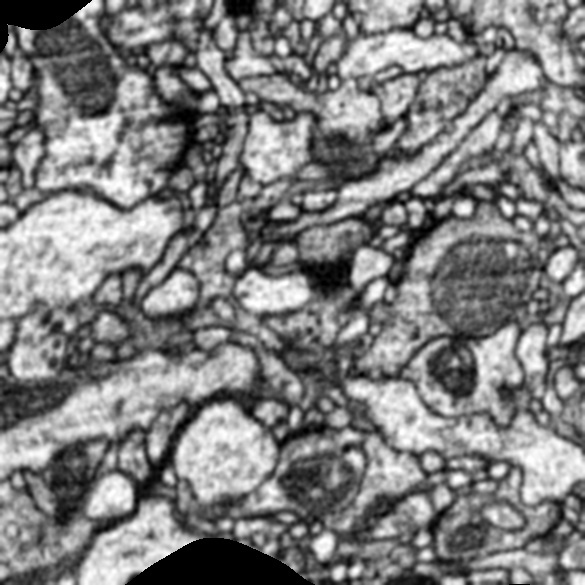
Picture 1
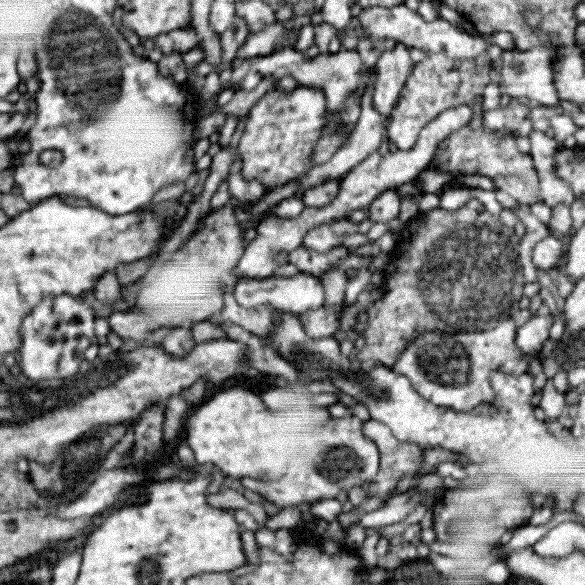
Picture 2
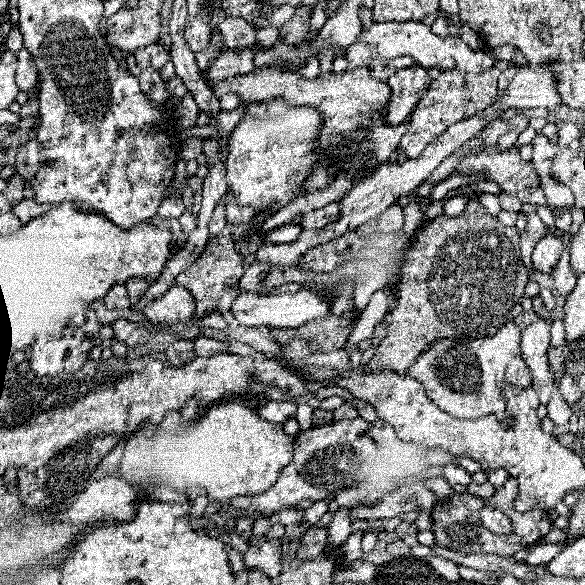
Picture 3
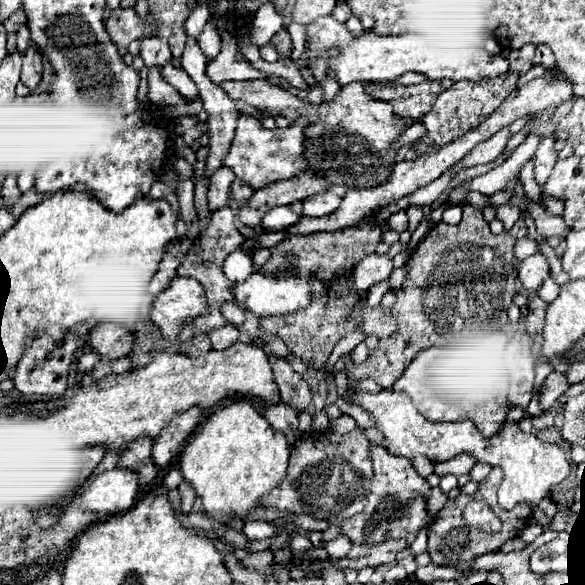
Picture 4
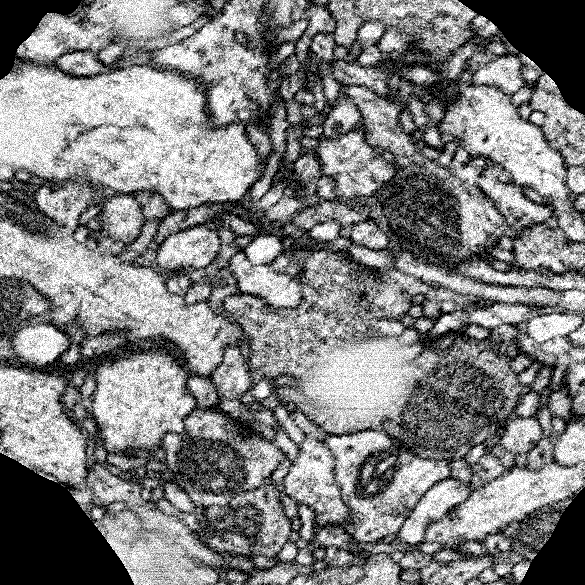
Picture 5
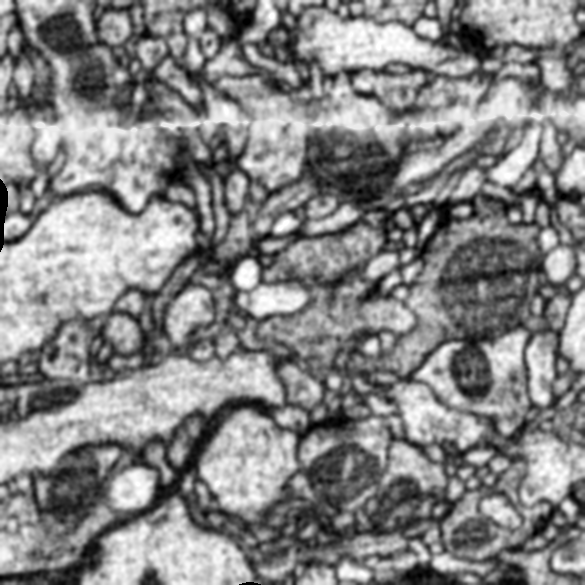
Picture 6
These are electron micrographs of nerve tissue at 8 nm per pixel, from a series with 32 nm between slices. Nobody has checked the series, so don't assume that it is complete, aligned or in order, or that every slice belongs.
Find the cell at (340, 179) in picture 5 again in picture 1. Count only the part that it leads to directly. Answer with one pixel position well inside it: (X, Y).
(275, 150)

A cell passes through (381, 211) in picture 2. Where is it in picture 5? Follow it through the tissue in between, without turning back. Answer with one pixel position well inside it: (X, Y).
(432, 307)

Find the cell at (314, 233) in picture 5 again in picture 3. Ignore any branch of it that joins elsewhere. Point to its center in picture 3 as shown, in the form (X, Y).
(287, 233)

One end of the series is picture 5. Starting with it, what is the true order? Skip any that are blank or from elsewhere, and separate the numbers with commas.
5, 6, 4, 1, 3, 2

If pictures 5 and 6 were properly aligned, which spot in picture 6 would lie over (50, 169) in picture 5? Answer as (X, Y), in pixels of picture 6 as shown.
(41, 338)

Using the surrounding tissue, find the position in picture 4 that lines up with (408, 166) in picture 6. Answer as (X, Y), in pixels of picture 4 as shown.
(408, 171)

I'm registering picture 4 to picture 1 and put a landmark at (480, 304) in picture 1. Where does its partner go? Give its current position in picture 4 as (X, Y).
(464, 311)

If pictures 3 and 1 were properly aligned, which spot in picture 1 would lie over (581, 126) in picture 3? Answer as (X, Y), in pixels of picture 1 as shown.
(578, 113)

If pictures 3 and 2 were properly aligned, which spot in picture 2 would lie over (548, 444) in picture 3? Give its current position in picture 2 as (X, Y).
(539, 431)

